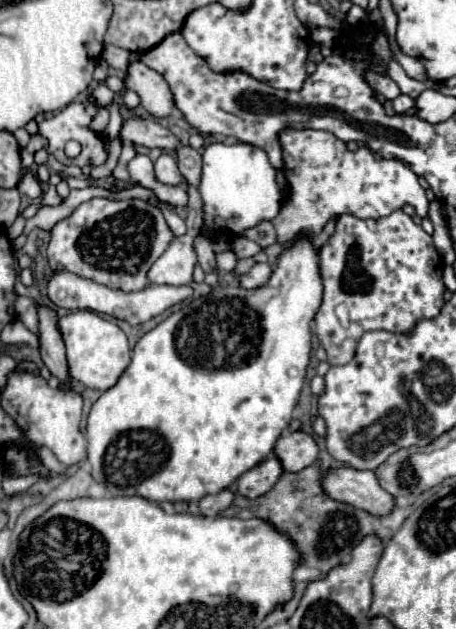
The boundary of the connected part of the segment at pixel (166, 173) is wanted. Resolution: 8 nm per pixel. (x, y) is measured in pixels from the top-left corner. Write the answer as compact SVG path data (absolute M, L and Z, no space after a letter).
M162 153L160 159L154 163L154 173L156 173L156 179L166 185L178 185L182 181L176 159L172 159L168 153Z

